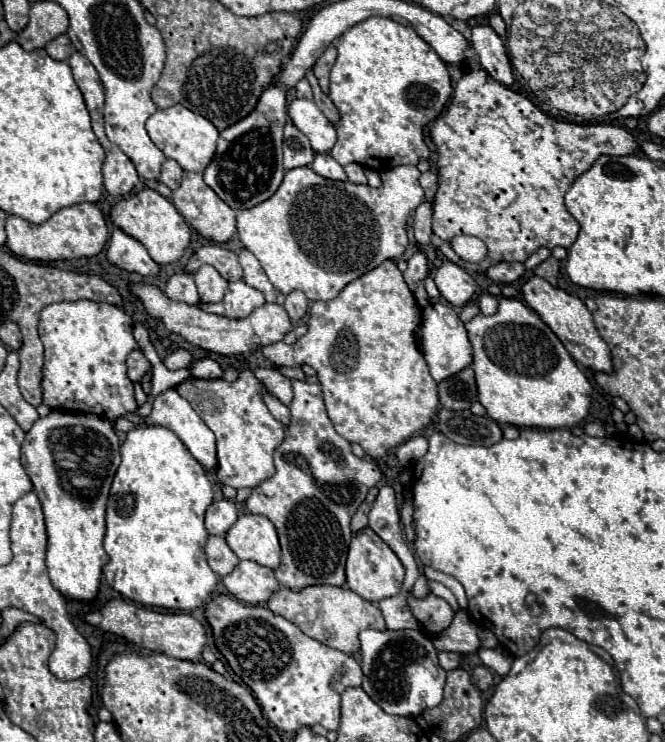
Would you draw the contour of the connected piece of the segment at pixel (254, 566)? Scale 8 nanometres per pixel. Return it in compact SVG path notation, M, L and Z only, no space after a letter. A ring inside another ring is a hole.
M240 561L234 571L222 579L222 583L234 599L250 605L266 603L272 593L280 589L274 571L254 561Z

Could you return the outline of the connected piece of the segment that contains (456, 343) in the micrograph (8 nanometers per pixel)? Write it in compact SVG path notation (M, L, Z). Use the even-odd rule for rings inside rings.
M434 303L424 309L424 321L422 321L422 353L426 357L426 363L430 367L430 375L440 383L446 377L456 375L464 367L472 363L472 345L468 341L468 333L464 329L464 323L456 315L452 305Z

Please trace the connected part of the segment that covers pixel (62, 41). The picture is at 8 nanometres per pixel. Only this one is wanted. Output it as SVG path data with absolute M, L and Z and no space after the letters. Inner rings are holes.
M60 35L60 37L52 39L44 49L56 61L66 61L74 51L74 47L72 47L72 43L70 43L70 39L66 35Z

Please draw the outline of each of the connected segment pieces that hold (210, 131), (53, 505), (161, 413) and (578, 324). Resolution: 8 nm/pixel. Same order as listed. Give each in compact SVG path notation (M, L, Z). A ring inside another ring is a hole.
M174 105L174 107L168 107L168 109L160 109L154 115L150 115L148 121L146 121L146 131L148 131L152 143L168 159L174 159L184 171L202 173L216 153L218 129L208 119L192 113L184 105Z
M56 409L48 417L40 417L26 433L22 465L44 509L50 539L46 565L54 589L68 601L94 601L102 567L108 563L108 553L102 547L106 501L120 465L118 437L110 421Z
M168 389L164 393L160 393L154 403L152 403L152 413L144 419L146 423L152 423L152 425L162 425L170 431L174 431L180 441L186 445L186 449L192 453L192 457L204 467L208 469L210 473L216 473L216 439L214 439L214 433L208 429L208 425L198 417L198 413L190 407L190 403L186 399L182 399L176 389Z
M530 277L522 287L522 295L524 295L524 301L540 315L540 319L556 333L556 337L562 341L562 345L568 349L568 353L572 355L572 359L578 365L592 369L592 371L614 373L608 343L600 337L600 333L594 325L592 313L586 309L586 305L578 297L574 297L574 295L562 291L562 289L552 287L542 277Z

